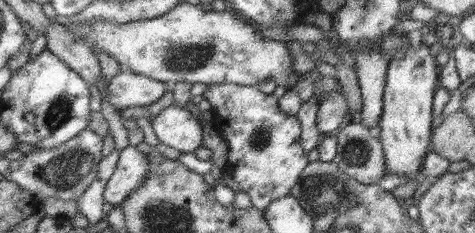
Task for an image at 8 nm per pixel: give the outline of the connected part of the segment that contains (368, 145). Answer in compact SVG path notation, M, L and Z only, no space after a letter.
M350 119L344 123L334 134L335 155L331 160L344 174L360 184L377 184L385 173L384 157L380 141L370 136L368 128L360 123L350 123Z

